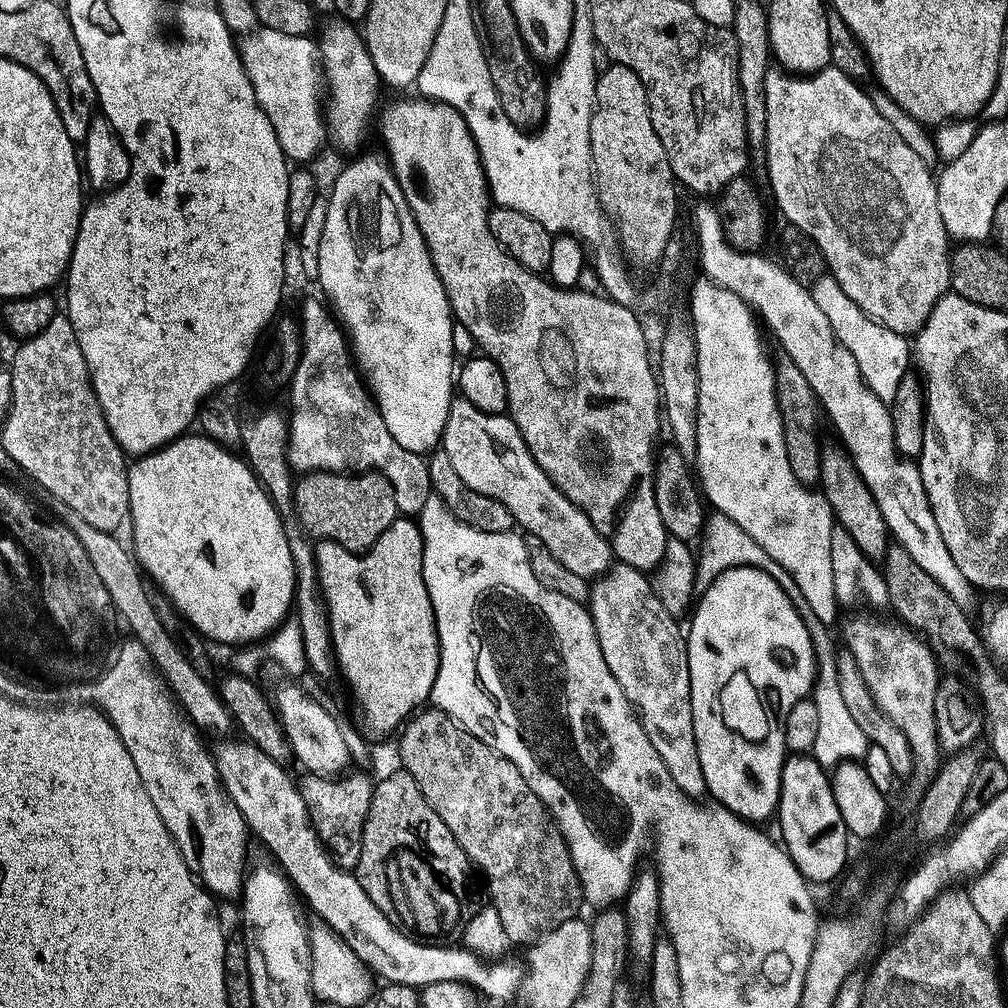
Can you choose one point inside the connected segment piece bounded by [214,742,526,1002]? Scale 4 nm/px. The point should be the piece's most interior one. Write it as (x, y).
(273, 808)

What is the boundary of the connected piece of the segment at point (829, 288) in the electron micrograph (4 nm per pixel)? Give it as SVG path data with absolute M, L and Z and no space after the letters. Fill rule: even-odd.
M831 275L823 276L816 283L814 295L822 314L830 318L830 326L834 326L836 339L846 350L850 350L850 354L854 354L862 378L868 383L868 388L882 403L893 405L899 384L910 372L910 367L908 367L908 360L910 364L909 341L889 328L877 324L875 320L871 320L857 304L850 302L842 286L837 280L832 279Z

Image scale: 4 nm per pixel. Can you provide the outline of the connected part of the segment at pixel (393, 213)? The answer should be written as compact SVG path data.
M364 156L361 160L354 161L337 178L336 185L332 188L332 197L327 197L326 203L328 213L326 214L326 230L322 230L322 250L318 254L318 270L320 271L318 283L324 287L325 294L323 293L323 295L326 297L327 303L334 309L335 315L350 341L355 363L358 365L376 405L380 408L382 418L386 422L386 430L390 430L390 434L394 434L394 442L398 442L398 446L402 446L402 450L412 452L415 456L427 457L441 447L444 431L450 418L452 402L458 392L458 357L454 348L456 324L452 315L452 303L448 301L442 278L436 273L436 267L428 252L422 230L406 202L406 194L398 182L398 178L392 173L392 165L388 163L387 159L380 157L379 160L376 156Z

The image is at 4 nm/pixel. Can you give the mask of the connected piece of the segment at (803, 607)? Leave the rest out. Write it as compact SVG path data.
M717 512L711 513L707 517L700 545L701 544L703 550L702 554L700 553L696 570L697 593L703 594L708 592L713 582L721 577L722 574L732 569L756 568L770 574L774 582L778 583L779 588L790 599L791 604L799 610L800 616L806 618L811 615L808 600L804 594L802 594L796 580L792 578L791 574L786 571L784 567L772 560L770 555L764 551L764 548L759 546L754 538L745 532L744 529L740 528L730 517Z

